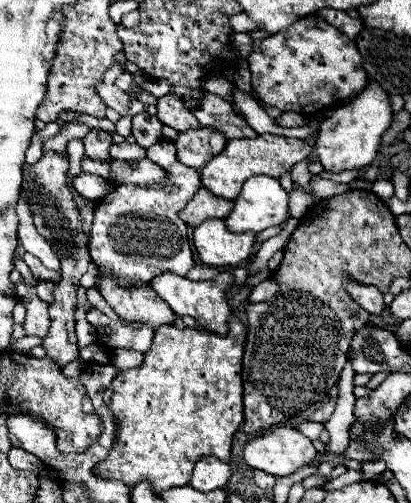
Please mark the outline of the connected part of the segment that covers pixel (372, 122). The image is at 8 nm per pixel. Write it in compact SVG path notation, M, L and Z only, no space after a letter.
M378 81L368 83L362 93L358 93L346 107L338 107L328 119L322 121L316 153L326 171L344 171L344 169L362 169L372 163L378 153L382 133L392 125L392 107L388 93L380 87Z

